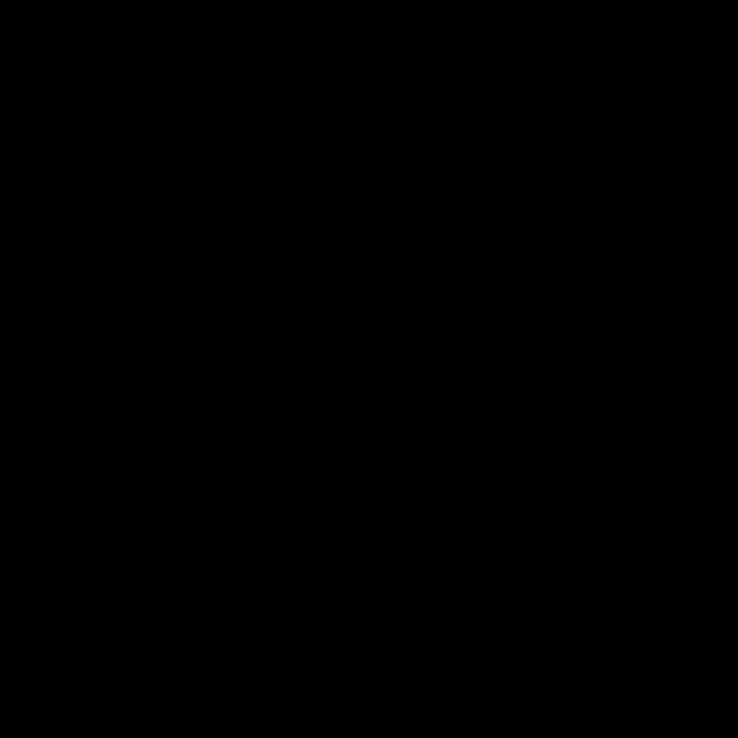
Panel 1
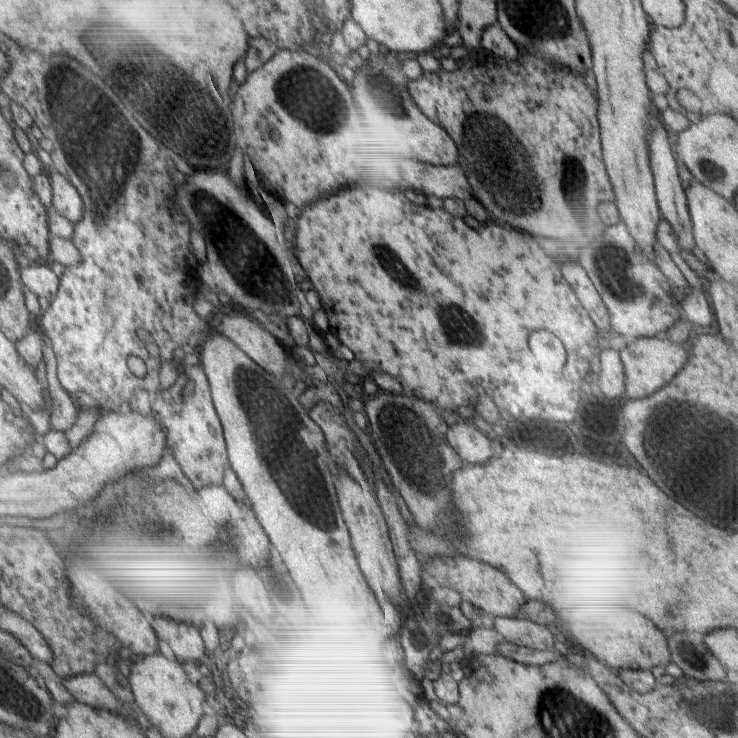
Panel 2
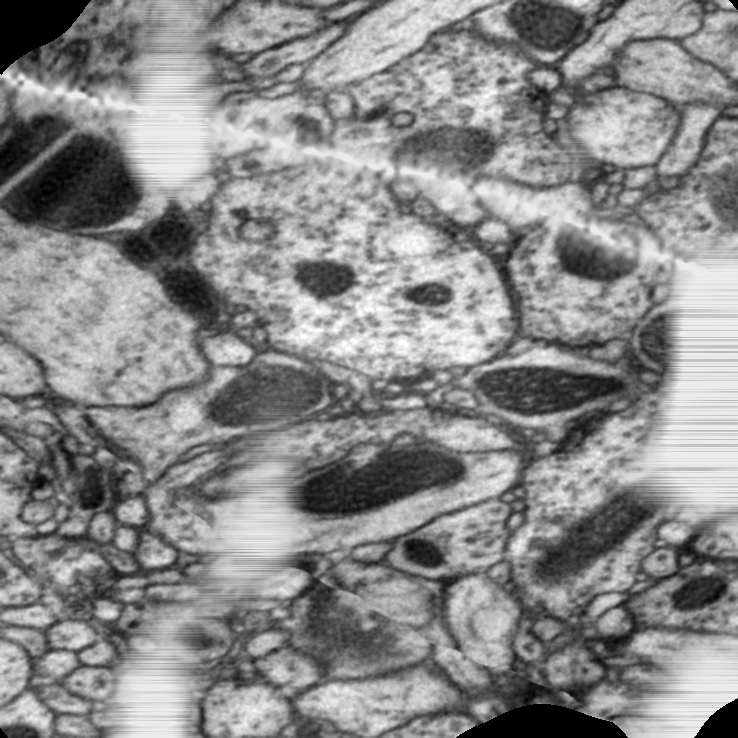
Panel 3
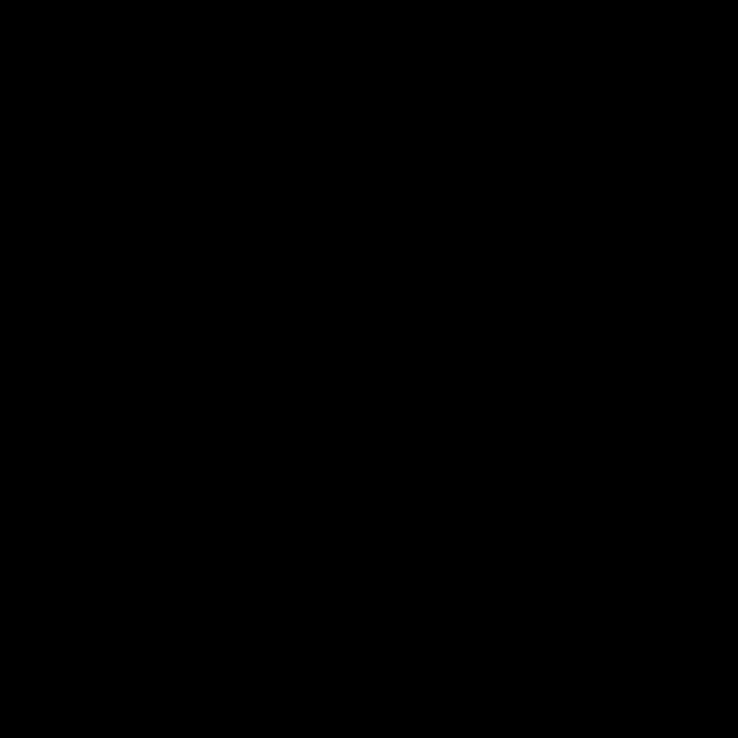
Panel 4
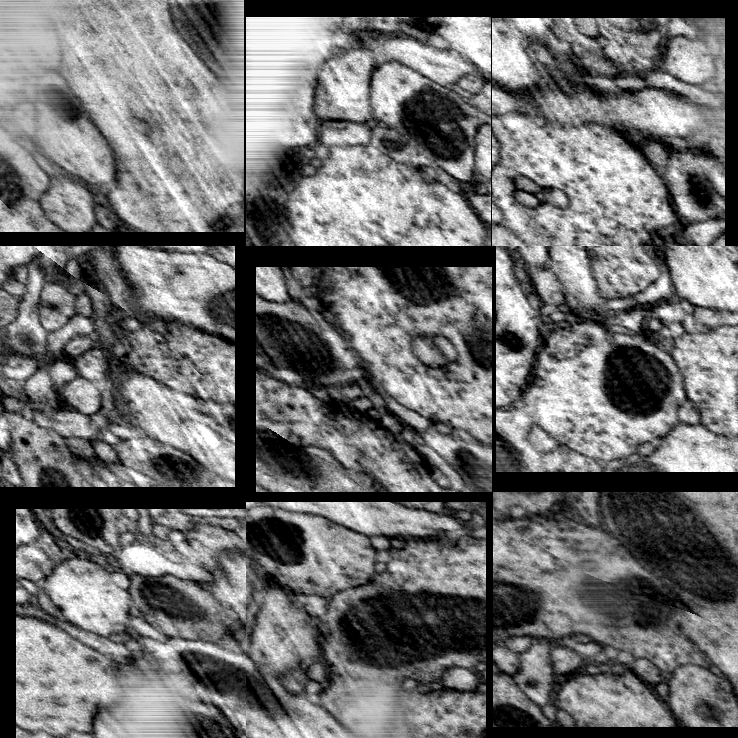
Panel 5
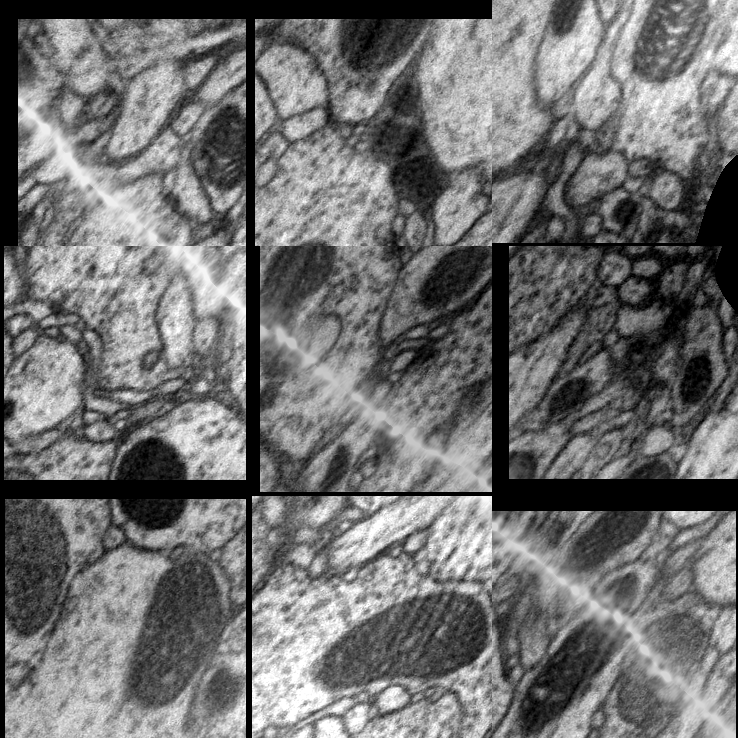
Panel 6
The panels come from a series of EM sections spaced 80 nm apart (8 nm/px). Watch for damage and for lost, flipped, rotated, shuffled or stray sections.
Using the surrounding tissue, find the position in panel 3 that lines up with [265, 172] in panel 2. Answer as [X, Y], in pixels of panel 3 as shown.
[576, 334]

